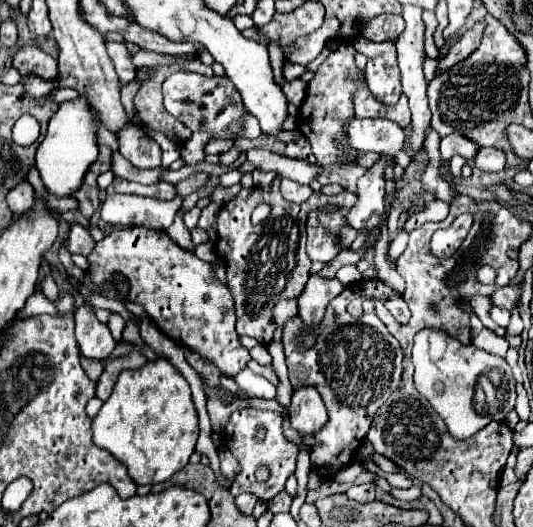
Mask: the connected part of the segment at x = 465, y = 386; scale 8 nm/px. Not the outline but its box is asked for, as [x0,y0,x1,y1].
[412,329,516,439]

